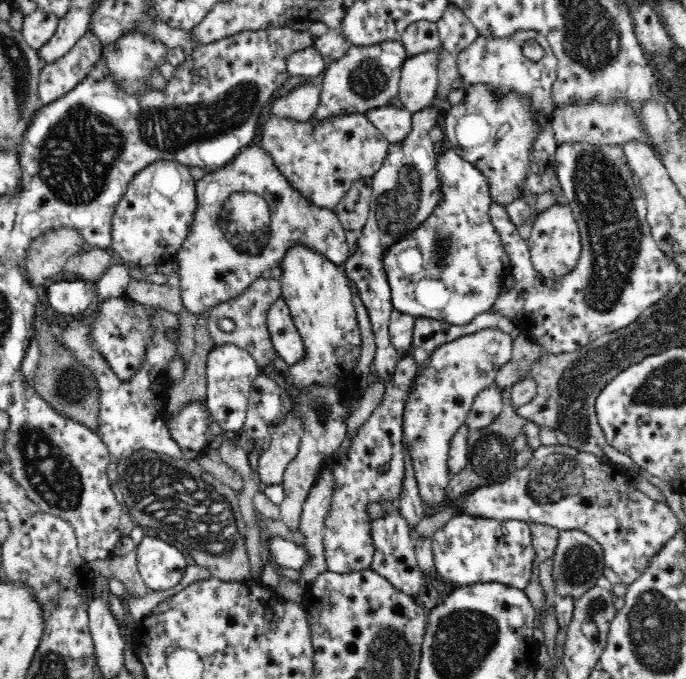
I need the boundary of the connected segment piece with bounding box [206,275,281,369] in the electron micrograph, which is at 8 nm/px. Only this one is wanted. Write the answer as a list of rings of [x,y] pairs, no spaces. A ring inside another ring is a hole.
[[[265,275],[252,282],[252,285],[249,285],[242,295],[212,306],[206,314],[207,330],[210,339],[212,339],[212,346],[219,347],[226,343],[232,343],[232,345],[248,351],[254,357],[258,367],[266,369],[266,366],[269,366],[270,362],[278,357],[271,341],[270,331],[268,331],[268,309],[280,298],[279,280],[274,280],[274,278]],[[223,319],[234,321],[236,328],[232,333],[223,332],[220,329],[219,322]]]

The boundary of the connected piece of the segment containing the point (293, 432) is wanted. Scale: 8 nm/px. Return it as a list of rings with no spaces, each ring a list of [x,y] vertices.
[[[294,410],[272,431],[269,447],[259,456],[257,470],[263,486],[281,484],[287,464],[298,452],[302,423]]]

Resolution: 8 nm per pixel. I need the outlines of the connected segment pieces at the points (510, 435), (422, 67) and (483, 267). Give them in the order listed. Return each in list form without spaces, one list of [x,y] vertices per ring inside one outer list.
[[[504,398],[503,409],[499,417],[486,426],[478,430],[471,430],[468,434],[468,460],[466,466],[454,476],[451,477],[445,492],[445,502],[452,504],[460,500],[466,493],[471,490],[494,485],[504,482],[506,478],[515,471],[512,464],[512,442],[516,436],[520,435],[522,426],[526,424],[526,419],[520,416],[514,408],[511,398]]]
[[[437,52],[410,56],[404,61],[395,103],[411,113],[433,105],[438,90]]]
[[[452,148],[437,157],[436,170],[440,189],[439,204],[416,230],[384,252],[383,270],[391,291],[392,306],[400,313],[414,318],[432,318],[453,326],[471,325],[500,297],[502,283],[510,276],[511,267],[500,235],[491,223],[489,210],[492,199],[484,173]]]

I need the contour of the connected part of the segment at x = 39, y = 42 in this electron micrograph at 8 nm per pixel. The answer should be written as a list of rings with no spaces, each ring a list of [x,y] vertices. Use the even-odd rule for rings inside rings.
[[[34,11],[24,15],[21,33],[30,48],[40,48],[46,44],[55,32],[59,17],[54,13]]]

